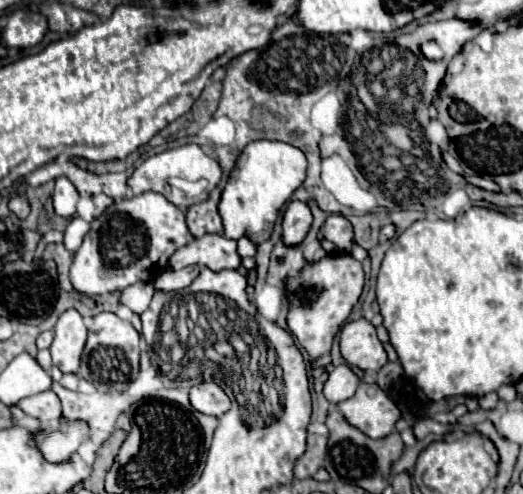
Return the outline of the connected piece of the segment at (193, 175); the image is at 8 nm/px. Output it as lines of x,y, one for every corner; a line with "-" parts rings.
184,144
180,148
172,148
172,150
166,150
162,154
156,154
152,156
152,160
148,158
142,166
138,166
134,170
134,174
128,178
128,186
132,188
134,194
142,194
146,190
152,190
152,192
160,192
160,184
166,180
166,178
188,178
188,180
200,180
200,178
206,178
208,180
208,188
206,188
206,196
200,196
196,200
188,200
188,198
180,198
182,206
192,206
192,204
198,204
198,202
204,202
208,198
208,194
218,186
220,178
222,178
222,168
218,164
216,158
210,158
202,152
202,148
198,144

